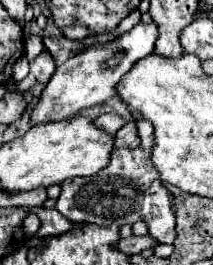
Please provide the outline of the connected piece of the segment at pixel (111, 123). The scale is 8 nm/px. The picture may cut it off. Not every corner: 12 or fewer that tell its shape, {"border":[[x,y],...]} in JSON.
{"border":[[101,115],[95,125],[103,133],[115,133],[125,125],[117,115]]}

